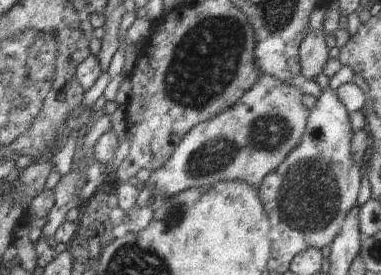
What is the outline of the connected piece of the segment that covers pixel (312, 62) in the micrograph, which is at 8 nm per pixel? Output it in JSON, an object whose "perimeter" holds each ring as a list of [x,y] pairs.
{"perimeter":[[[312,30],[300,44],[298,55],[300,60],[300,74],[307,80],[315,80],[318,74],[323,72],[323,68],[328,61],[327,48],[324,40],[325,33],[322,30]]]}

